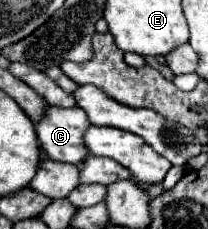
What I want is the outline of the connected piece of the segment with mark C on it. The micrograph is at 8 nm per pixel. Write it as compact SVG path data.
M47 105L43 117L35 123L35 133L39 139L39 147L43 153L53 159L53 161L63 161L63 163L73 163L79 165L81 159L87 157L87 149L83 147L83 131L89 127L85 111L81 107L55 107Z

